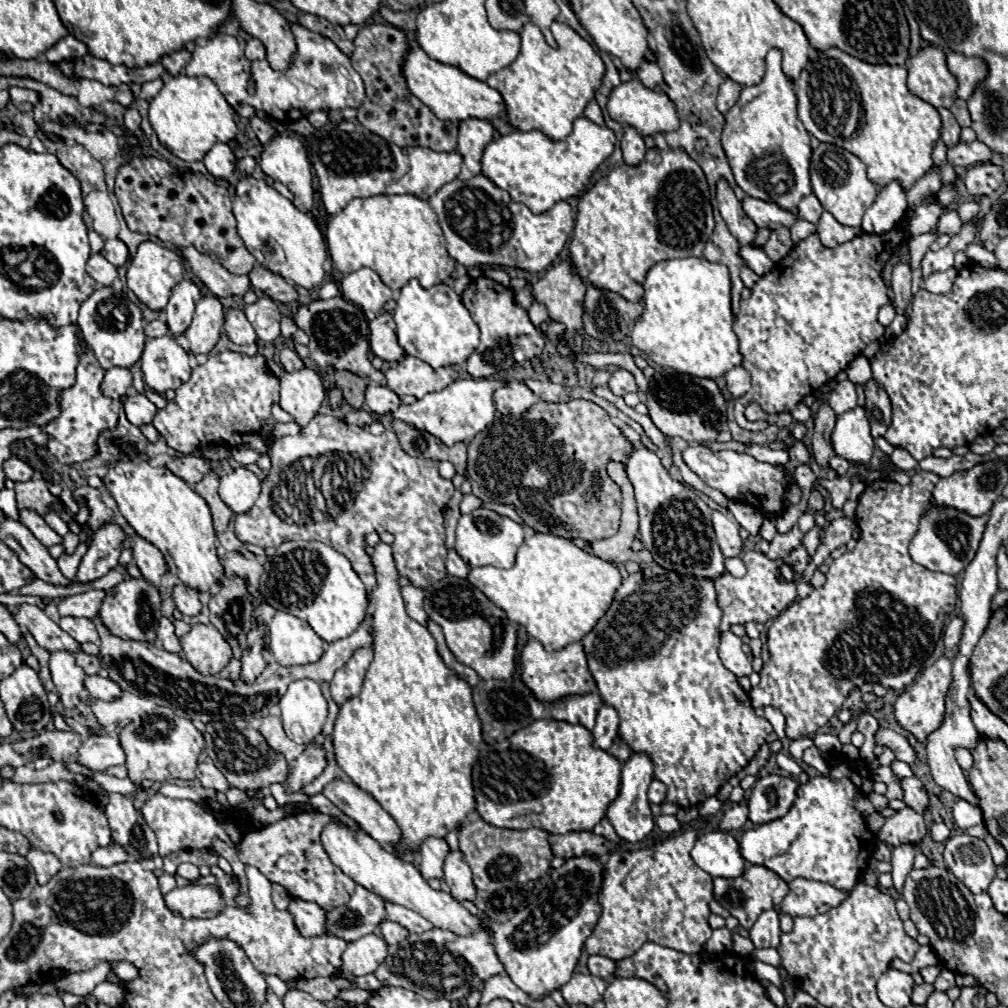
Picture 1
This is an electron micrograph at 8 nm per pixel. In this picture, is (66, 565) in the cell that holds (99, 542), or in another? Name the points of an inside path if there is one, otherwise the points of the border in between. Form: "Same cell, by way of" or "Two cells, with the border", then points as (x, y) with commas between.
Two cells, with the border (75, 580), (82, 557), (88, 551), (89, 532)

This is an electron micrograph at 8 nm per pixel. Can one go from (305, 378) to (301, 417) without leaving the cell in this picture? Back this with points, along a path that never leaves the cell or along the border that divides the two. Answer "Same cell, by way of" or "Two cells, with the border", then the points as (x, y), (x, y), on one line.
Same cell, by way of (308, 398)

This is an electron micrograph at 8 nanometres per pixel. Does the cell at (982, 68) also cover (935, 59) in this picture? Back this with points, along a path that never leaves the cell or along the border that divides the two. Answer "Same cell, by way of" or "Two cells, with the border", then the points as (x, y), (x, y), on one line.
Two cells, with the border (946, 51), (947, 67), (949, 71), (952, 72), (952, 75), (956, 76), (956, 80), (958, 83), (958, 88), (956, 91), (957, 98)

